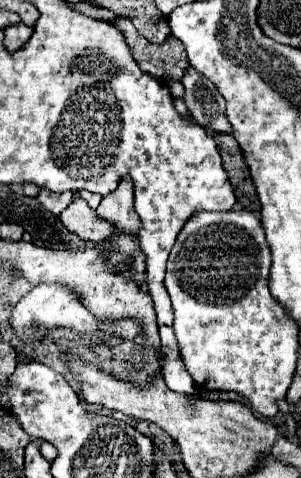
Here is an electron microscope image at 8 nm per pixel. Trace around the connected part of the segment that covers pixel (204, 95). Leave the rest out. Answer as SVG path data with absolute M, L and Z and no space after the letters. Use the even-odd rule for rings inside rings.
M190 65L182 77L184 83L184 103L188 111L192 113L194 121L206 131L216 137L220 133L232 133L232 127L228 125L226 113L224 113L224 99L214 89L214 85L196 73L196 69Z

